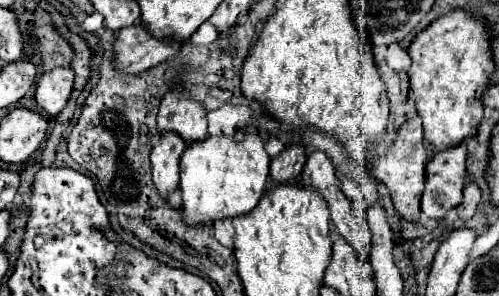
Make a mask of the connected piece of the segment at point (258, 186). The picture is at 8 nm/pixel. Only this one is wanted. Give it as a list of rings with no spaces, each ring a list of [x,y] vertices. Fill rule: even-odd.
[[[236,130],[234,134],[222,134],[222,136],[208,136],[200,142],[190,142],[180,158],[180,188],[182,188],[182,210],[184,210],[184,222],[188,224],[204,224],[214,222],[218,218],[234,218],[238,214],[246,214],[262,198],[262,192],[266,188],[268,180],[268,166],[270,156],[266,152],[266,134],[264,132],[250,132],[250,130]],[[236,134],[242,136],[242,140],[236,140]]]

